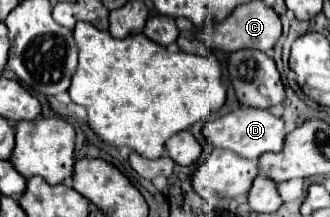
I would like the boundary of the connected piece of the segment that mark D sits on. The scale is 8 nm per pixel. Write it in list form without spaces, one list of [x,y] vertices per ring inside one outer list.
[[[240,106],[238,110],[232,110],[224,116],[216,116],[214,120],[206,122],[204,136],[212,146],[232,150],[238,156],[252,160],[252,158],[260,158],[264,152],[280,152],[284,146],[286,130],[282,116],[276,116],[270,110],[262,110],[262,108]]]

